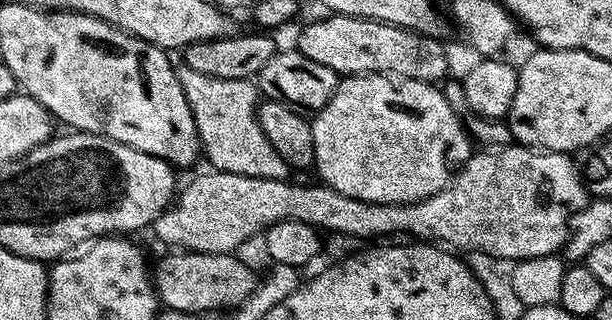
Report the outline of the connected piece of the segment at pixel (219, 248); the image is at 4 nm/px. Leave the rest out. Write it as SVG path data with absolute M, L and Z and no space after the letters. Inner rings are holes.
M520 144L511 146L503 146L496 150L482 149L480 152L470 153L469 159L465 165L457 171L452 182L445 189L439 191L435 196L424 198L418 202L400 202L399 204L387 204L386 202L368 202L367 200L355 200L355 196L343 196L343 192L335 192L335 188L324 184L316 184L317 186L300 186L294 180L286 180L283 178L256 178L255 176L243 176L242 174L232 174L231 172L223 172L222 170L213 170L209 174L201 174L198 178L193 178L183 189L176 195L175 201L170 205L168 210L158 216L155 223L155 231L157 230L157 238L161 242L166 242L166 247L180 248L185 252L195 254L232 254L244 244L248 238L264 235L269 226L279 221L303 221L306 224L314 226L318 231L326 232L330 230L333 234L346 234L349 238L372 238L369 240L377 240L388 234L404 236L410 234L410 239L420 240L426 244L444 244L446 247L452 248L457 252L485 252L491 256L507 257L514 260L523 258L534 258L535 256L547 256L548 254L557 254L565 245L565 239L569 237L569 222L575 216L575 212L579 212L591 201L591 195L579 173L578 167L575 165L568 153L550 152L540 148L530 148Z

